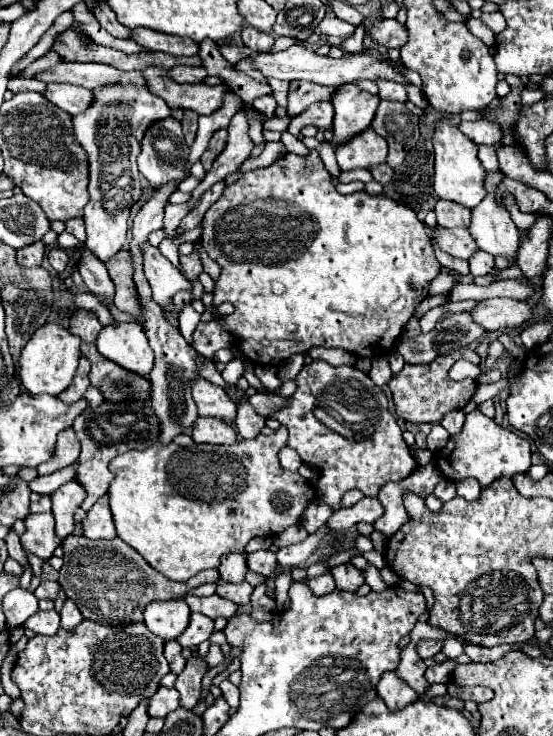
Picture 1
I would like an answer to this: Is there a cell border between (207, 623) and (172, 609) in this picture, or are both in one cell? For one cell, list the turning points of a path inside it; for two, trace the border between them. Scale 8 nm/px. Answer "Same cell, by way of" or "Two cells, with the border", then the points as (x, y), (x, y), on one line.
Two cells, with the border (177, 641), (179, 639), (179, 636), (183, 634), (183, 632), (187, 629), (192, 613)

